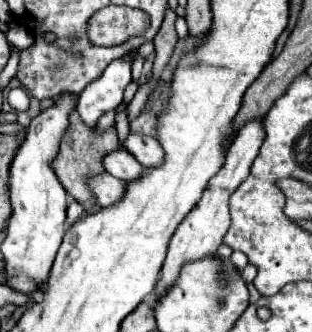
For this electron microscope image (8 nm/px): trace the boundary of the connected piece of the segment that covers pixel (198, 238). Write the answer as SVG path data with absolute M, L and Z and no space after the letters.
M252 119L248 121L242 129L238 129L228 155L226 155L226 163L222 165L222 169L208 181L208 187L202 193L202 199L194 205L194 209L184 217L184 221L178 225L176 233L172 235L172 241L168 245L168 257L164 261L162 267L162 279L158 281L154 293L162 295L172 283L174 277L178 277L178 269L182 267L182 261L196 261L198 257L206 257L206 255L214 255L230 227L230 209L228 209L228 199L230 195L238 189L238 185L248 177L250 167L260 151L260 145L266 137L262 119Z

